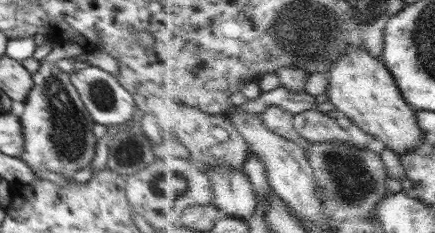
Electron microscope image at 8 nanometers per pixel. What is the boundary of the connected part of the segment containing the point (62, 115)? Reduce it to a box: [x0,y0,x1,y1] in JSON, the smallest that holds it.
[19,60,95,176]

